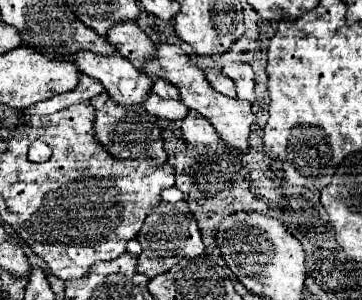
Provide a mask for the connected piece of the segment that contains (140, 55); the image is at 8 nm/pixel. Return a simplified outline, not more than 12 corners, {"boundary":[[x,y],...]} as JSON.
{"boundary":[[115,23],[107,41],[141,69],[155,45],[137,23]]}

